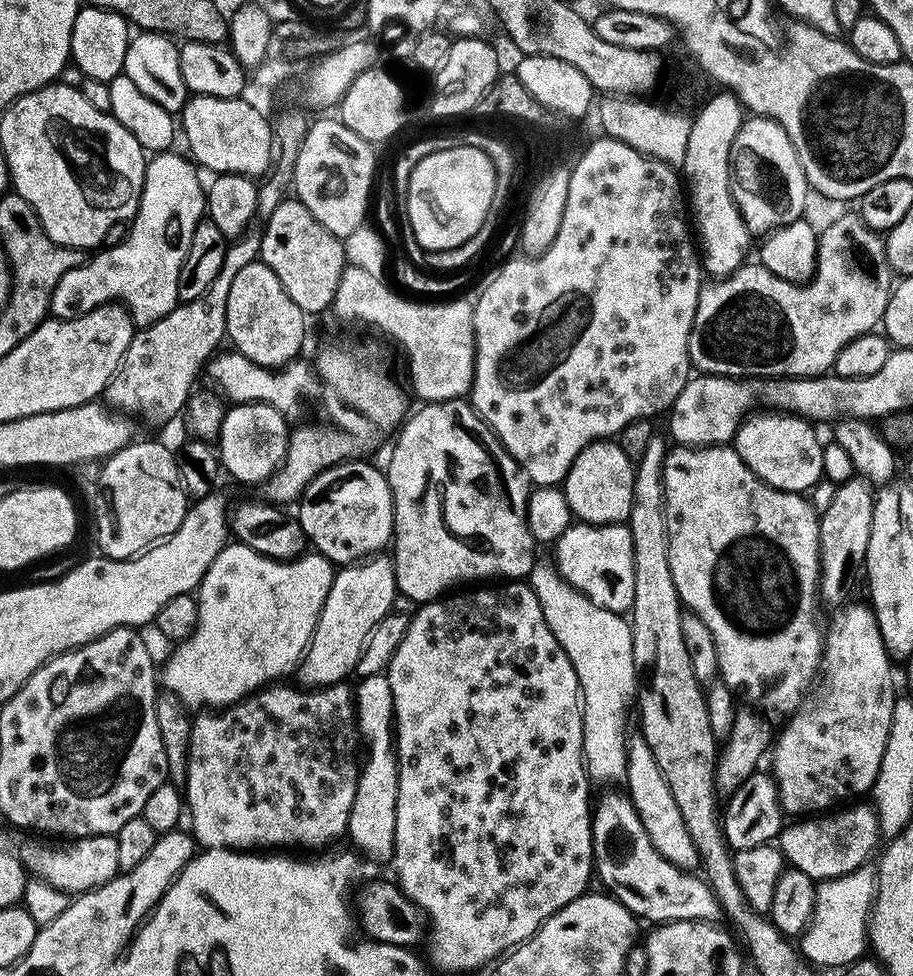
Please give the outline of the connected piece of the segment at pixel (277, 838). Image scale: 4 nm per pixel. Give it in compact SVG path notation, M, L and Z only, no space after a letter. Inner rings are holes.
M347 683L320 692L301 691L289 684L281 684L248 698L246 702L239 703L238 706L225 707L214 713L203 712L192 722L184 783L186 820L192 823L190 833L197 849L251 850L253 854L285 854L300 860L306 860L309 857L322 858L330 852L326 844L334 840L340 842L344 839L346 814L350 814L348 804L354 802L354 795L357 794L359 788L360 758L356 756L359 752L356 710L351 687Z

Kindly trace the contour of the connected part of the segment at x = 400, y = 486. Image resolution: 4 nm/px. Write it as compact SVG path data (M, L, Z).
M471 395L417 403L416 408L408 415L403 426L387 441L382 453L383 460L382 475L392 495L394 509L395 532L392 537L392 547L388 553L388 561L390 560L391 564L390 570L388 569L388 577L395 595L397 592L398 595L412 600L411 602L430 600L434 596L441 595L449 586L460 582L455 582L455 580L460 580L463 576L476 576L479 572L516 574L529 567L534 556L534 548L532 552L534 541L530 530L530 498L534 489L532 475L524 463L520 461L519 456L508 447L500 430L485 423L482 419L481 409Z

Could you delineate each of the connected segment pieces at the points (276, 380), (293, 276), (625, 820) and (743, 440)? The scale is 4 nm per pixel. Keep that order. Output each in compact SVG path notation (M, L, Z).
M235 350L217 353L206 366L209 383L223 388L224 393L236 403L246 401L269 402L285 419L293 419L295 411L302 407L304 400L321 395L321 388L315 383L314 376L305 359L293 362L287 369L273 373L252 366L244 355Z
M299 202L281 203L263 225L262 239L262 258L278 270L290 294L298 298L298 306L302 306L302 310L312 318L323 312L329 313L349 265L341 241L331 236L322 222L318 222L318 218L314 218L314 214Z
M616 793L605 798L598 798L592 817L592 859L599 863L603 878L609 887L613 888L617 903L625 910L646 919L647 923L654 921L709 921L714 922L722 908L710 885L703 878L693 878L683 875L655 851L654 846L636 815L634 806L625 794Z
M768 420L765 424L748 424L739 433L740 456L746 462L750 474L754 474L754 478L758 478L762 486L775 492L803 493L809 486L816 484L820 476L822 444L807 432L809 429L803 423L800 424Z

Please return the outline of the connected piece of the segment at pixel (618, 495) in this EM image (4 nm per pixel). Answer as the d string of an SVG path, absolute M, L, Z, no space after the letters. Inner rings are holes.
M597 446L587 452L576 462L576 469L566 481L571 519L584 530L631 525L638 507L636 472L632 463L615 447Z

